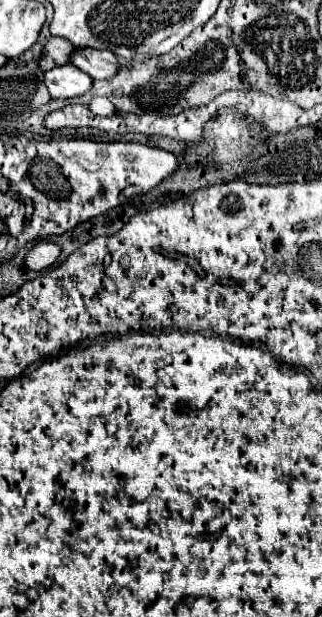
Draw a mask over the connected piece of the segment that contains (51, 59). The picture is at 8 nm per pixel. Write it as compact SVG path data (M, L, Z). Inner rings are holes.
M50 38L48 44L44 46L44 54L40 58L40 68L42 70L48 70L48 68L54 68L54 66L64 66L64 64L70 64L70 56L72 56L72 50L74 46L64 40L64 38Z

